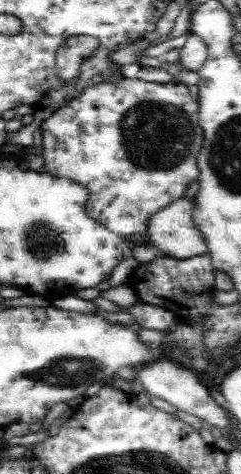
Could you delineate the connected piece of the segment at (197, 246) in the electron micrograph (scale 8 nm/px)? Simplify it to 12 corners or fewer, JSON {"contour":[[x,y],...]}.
{"contour":[[183,196],[150,222],[150,241],[169,258],[210,256]]}

